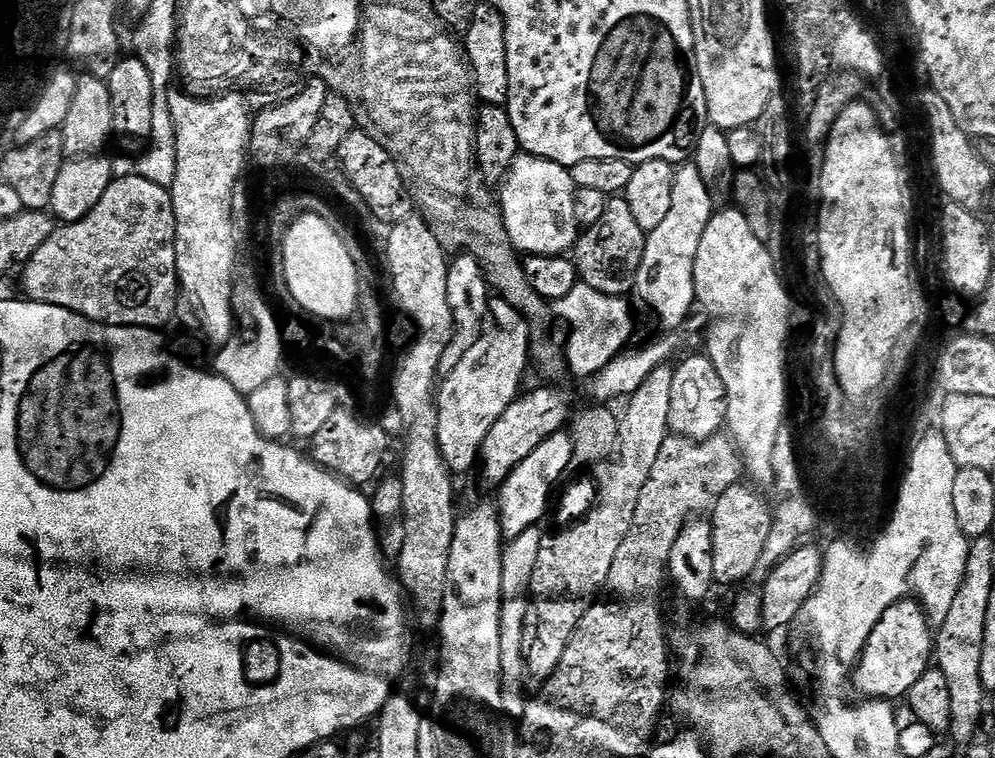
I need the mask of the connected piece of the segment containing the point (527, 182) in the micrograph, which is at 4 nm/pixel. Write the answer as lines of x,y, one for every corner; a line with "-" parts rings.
518,154
498,188
506,234
510,234
510,242
516,251
547,257
563,257
571,253
578,239
576,195
578,189
569,169
546,158

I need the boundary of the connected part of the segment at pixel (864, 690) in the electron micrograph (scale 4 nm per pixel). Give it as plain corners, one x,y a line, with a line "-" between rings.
911,598
902,599
897,604
892,604
888,607
870,630
868,641
864,643
864,649
861,650
860,658
851,674
851,687
856,687
861,692
861,697
869,700
887,700
892,702
895,701
895,696
900,696
900,698
907,697
910,686
914,686
914,682
924,672
928,671
933,656
934,632
928,623
923,608

